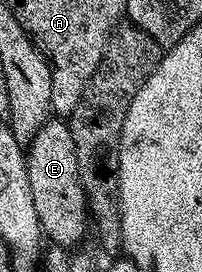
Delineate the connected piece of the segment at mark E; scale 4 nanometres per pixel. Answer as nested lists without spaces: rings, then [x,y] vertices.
[[[52,117],[48,119],[41,129],[26,144],[27,172],[29,173],[29,189],[33,189],[33,205],[37,208],[39,224],[43,226],[44,236],[51,239],[59,247],[75,247],[89,233],[89,212],[87,210],[87,195],[83,192],[83,186],[79,180],[79,166],[77,165],[77,153],[73,145],[73,133],[70,126],[62,118]]]

